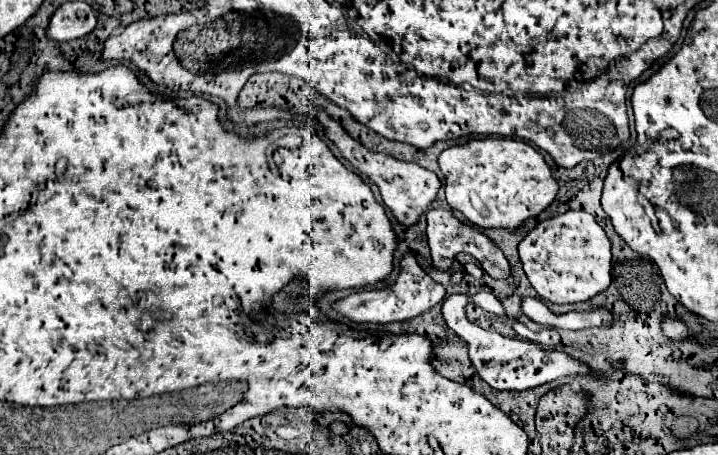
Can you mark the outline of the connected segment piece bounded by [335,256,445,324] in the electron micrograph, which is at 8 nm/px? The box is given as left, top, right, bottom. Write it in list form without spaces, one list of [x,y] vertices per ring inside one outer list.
[[[405,256],[401,260],[399,278],[395,280],[393,286],[387,286],[383,290],[365,290],[365,292],[351,294],[351,296],[339,300],[335,304],[335,308],[343,316],[353,320],[355,324],[389,324],[389,322],[411,320],[419,314],[431,310],[439,302],[443,302],[443,298],[445,298],[445,288],[441,284],[437,284],[435,280],[431,280],[431,276],[427,276],[423,272],[423,268],[417,264],[417,260],[413,256]]]

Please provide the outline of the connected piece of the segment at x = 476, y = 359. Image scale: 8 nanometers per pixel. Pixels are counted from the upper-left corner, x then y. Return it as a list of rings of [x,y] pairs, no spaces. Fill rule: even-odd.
[[[481,291],[469,297],[466,294],[453,294],[445,298],[443,302],[443,316],[447,320],[447,326],[461,337],[461,340],[467,342],[469,350],[469,358],[477,370],[477,374],[493,388],[493,390],[531,390],[535,386],[541,386],[545,382],[553,382],[557,378],[563,376],[573,376],[573,374],[589,374],[591,370],[569,358],[565,352],[561,350],[545,350],[533,342],[525,342],[525,340],[517,340],[517,338],[507,338],[501,336],[497,332],[489,332],[483,330],[475,324],[471,324],[465,315],[465,306],[469,302],[481,303],[481,300],[491,300],[492,295]]]

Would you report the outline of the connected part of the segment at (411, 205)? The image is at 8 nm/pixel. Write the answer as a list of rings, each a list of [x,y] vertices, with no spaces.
[[[373,152],[373,182],[379,186],[385,206],[391,208],[393,214],[401,214],[401,222],[409,222],[405,226],[411,226],[419,220],[419,216],[405,216],[405,214],[415,214],[417,204],[421,208],[421,192],[423,192],[423,214],[425,214],[429,210],[430,204],[436,199],[439,188],[441,188],[435,172],[421,168],[413,162],[397,160],[391,154],[383,154],[383,152]]]

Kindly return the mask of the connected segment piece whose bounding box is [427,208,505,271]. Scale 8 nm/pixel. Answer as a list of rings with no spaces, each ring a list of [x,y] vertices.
[[[439,208],[433,216],[431,210],[427,212],[427,238],[433,264],[445,271],[461,252],[473,254],[475,258],[505,258],[481,230],[457,220],[449,210]]]

